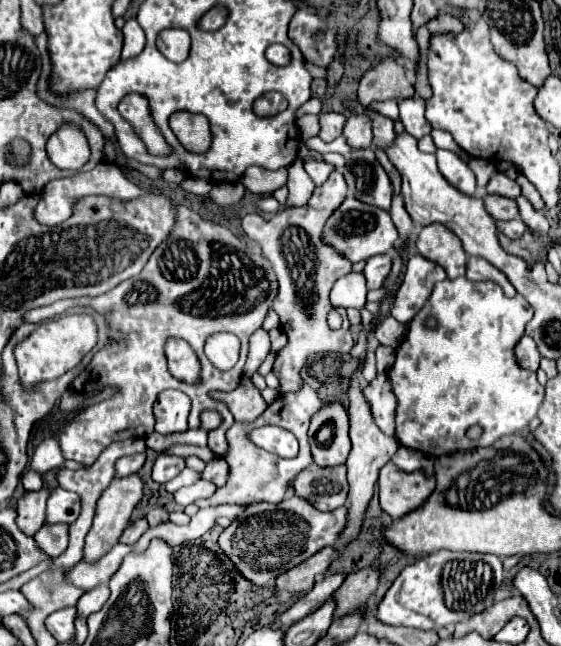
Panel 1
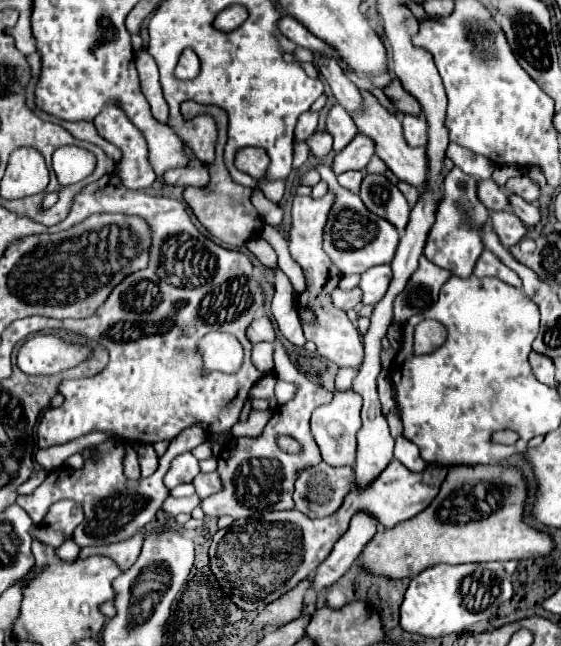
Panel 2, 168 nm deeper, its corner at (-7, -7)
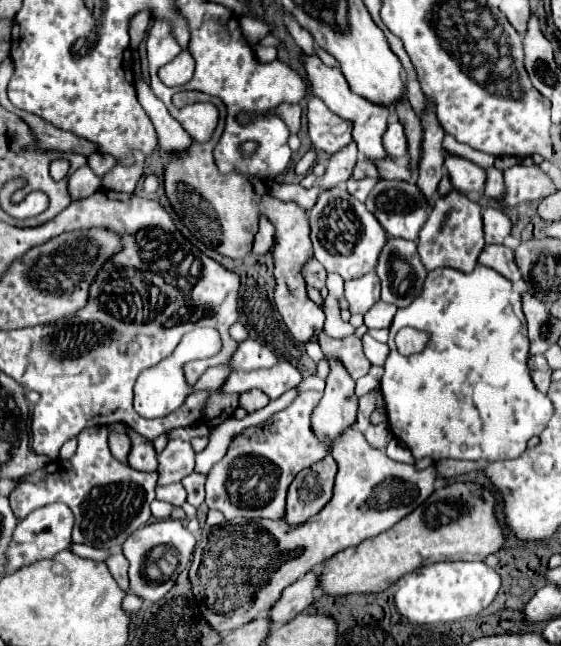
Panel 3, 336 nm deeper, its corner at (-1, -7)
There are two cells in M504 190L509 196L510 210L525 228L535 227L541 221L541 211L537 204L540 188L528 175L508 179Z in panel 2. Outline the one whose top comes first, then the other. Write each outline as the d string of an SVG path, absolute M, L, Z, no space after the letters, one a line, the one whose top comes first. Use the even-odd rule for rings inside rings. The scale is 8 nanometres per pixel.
M528 175L508 179L504 185L504 190L508 196L516 195L522 197L528 203L537 203L540 195L540 188Z
M511 195L509 196L509 204L509 209L519 217L525 228L535 227L541 221L541 211L536 202L528 203L522 197Z

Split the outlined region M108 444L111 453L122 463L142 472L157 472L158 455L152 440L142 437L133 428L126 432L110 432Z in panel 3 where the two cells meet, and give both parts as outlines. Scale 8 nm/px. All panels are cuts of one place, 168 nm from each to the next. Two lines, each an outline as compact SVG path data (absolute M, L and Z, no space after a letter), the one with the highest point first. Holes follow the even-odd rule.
M127 428L126 432L131 439L131 450L127 458L131 468L142 472L157 472L158 455L152 440L142 437L133 428Z
M110 432L108 444L111 453L122 463L128 464L127 458L131 450L131 439L127 432Z

